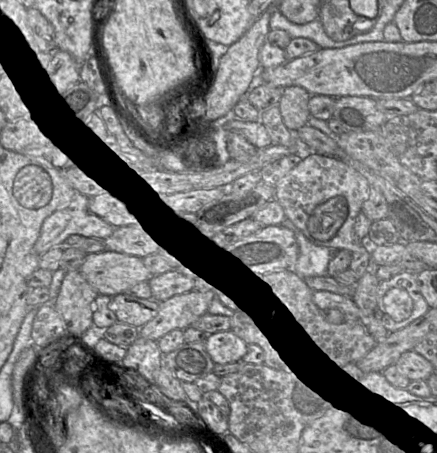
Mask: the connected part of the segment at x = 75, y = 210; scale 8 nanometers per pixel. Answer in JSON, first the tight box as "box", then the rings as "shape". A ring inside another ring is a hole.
{"box":[34,193,113,256],"shape":[[[76,193],[69,205],[44,220],[34,251],[41,256],[53,247],[65,247],[66,239],[73,234],[104,240],[113,231],[113,225],[89,210],[89,197]]]}

